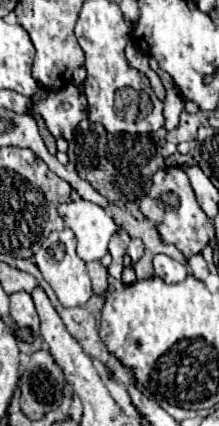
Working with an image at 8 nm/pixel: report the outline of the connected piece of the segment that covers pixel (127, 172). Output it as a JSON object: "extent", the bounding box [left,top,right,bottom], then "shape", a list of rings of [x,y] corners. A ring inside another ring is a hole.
{"extent":[69,118,187,280],"shape":[[[89,118],[81,120],[77,126],[77,134],[73,142],[69,142],[69,156],[83,180],[87,180],[101,196],[107,198],[107,210],[111,212],[117,226],[127,230],[129,236],[141,238],[145,244],[145,254],[141,260],[135,262],[135,274],[137,280],[153,276],[151,260],[155,254],[167,254],[169,258],[183,262],[187,266],[187,258],[171,244],[165,244],[159,238],[159,232],[155,230],[155,224],[149,218],[143,218],[139,210],[139,200],[149,192],[151,188],[151,176],[157,168],[163,168],[163,156],[157,150],[157,144],[153,146],[153,140],[149,136],[137,136],[137,150],[131,150],[133,142],[129,134],[109,134],[103,126],[97,122],[91,122]],[[153,152],[155,152],[155,164],[153,164]]]}

